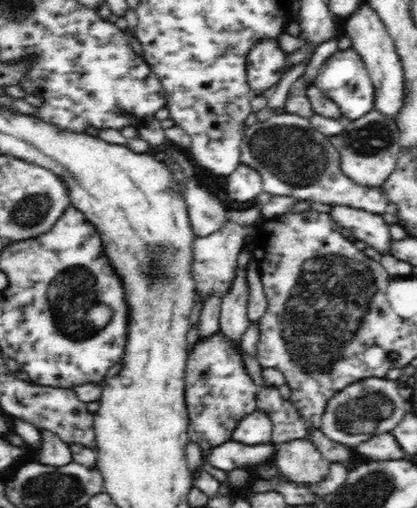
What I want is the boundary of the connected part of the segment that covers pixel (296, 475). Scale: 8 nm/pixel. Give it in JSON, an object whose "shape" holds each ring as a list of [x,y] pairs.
{"shape":[[[307,439],[276,444],[273,462],[286,479],[312,487],[325,480],[332,463]]]}

